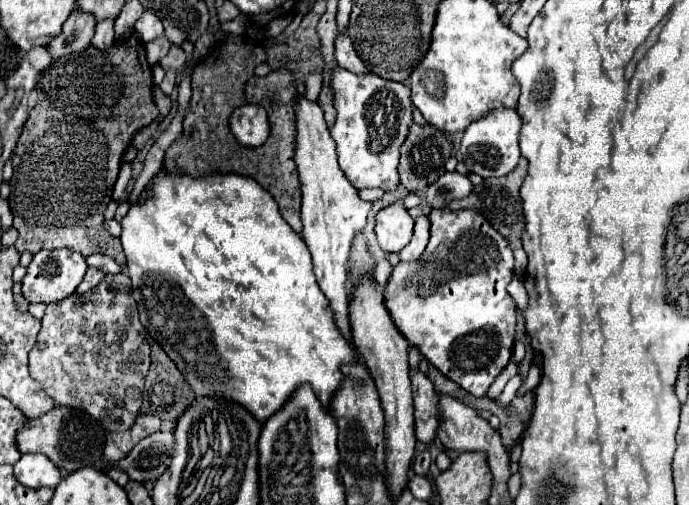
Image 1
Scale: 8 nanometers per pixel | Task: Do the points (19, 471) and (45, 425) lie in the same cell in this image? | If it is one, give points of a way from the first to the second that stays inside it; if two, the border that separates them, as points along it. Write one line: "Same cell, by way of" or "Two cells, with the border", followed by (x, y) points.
Two cells, with the border (21, 455), (27, 453), (44, 454), (44, 456), (50, 458), (50, 460), (60, 469), (60, 472), (64, 476)

